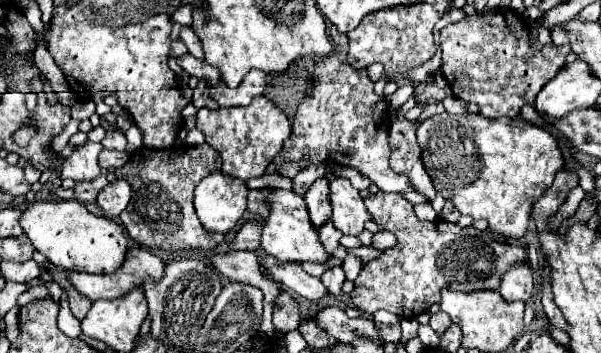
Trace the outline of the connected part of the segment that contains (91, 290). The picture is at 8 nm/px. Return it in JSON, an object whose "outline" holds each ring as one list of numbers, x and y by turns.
{"outline":[[132,247,130,253,126,253,122,269,114,273,114,277,70,271,70,281,82,295,90,297,92,301,118,299,140,287,146,279,158,283,164,275,164,267,166,263,158,255,142,247]]}

